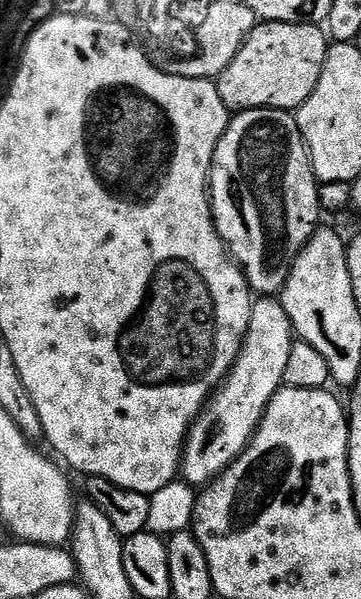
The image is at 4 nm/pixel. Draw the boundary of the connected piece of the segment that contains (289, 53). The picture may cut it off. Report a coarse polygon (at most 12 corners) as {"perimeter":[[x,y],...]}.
{"perimeter":[[258,23],[217,77],[233,114],[296,110],[330,47],[316,24]]}

